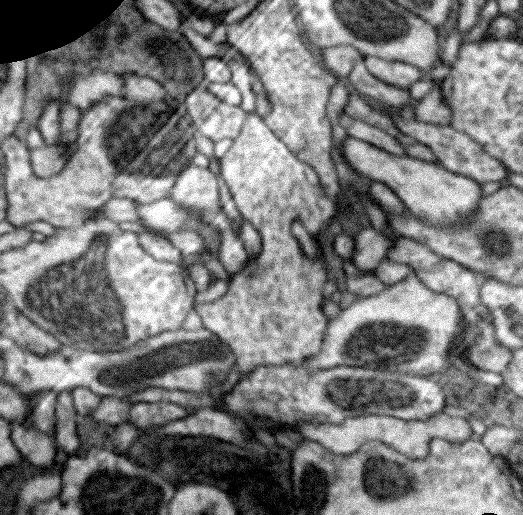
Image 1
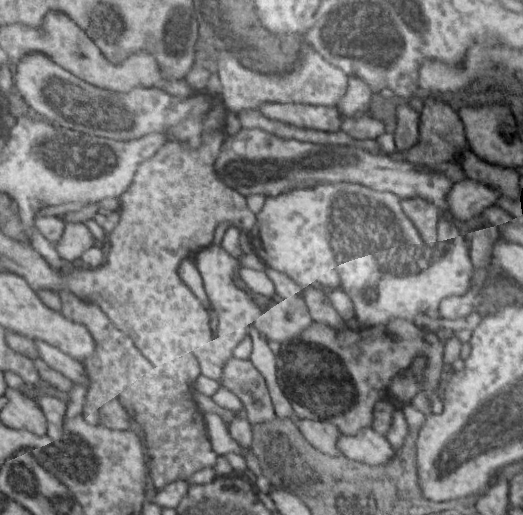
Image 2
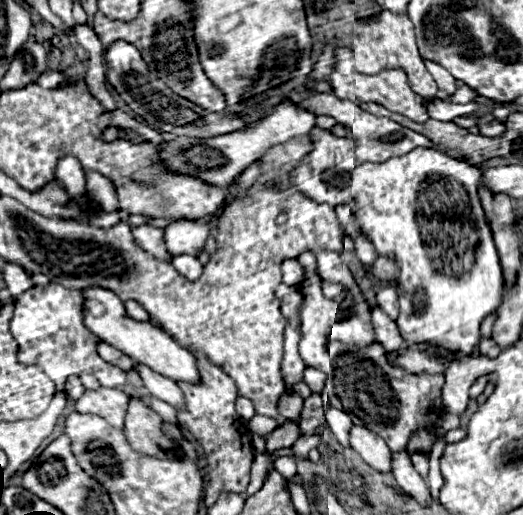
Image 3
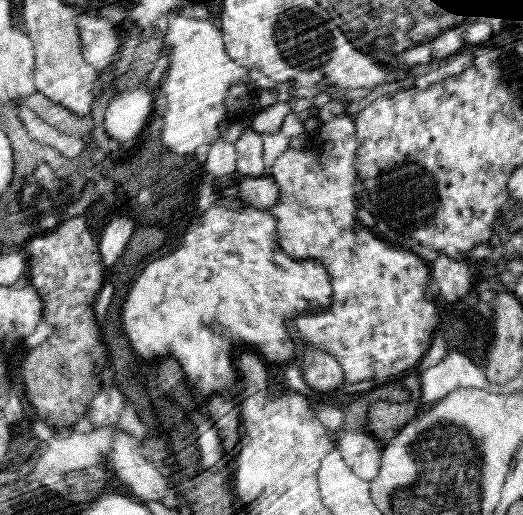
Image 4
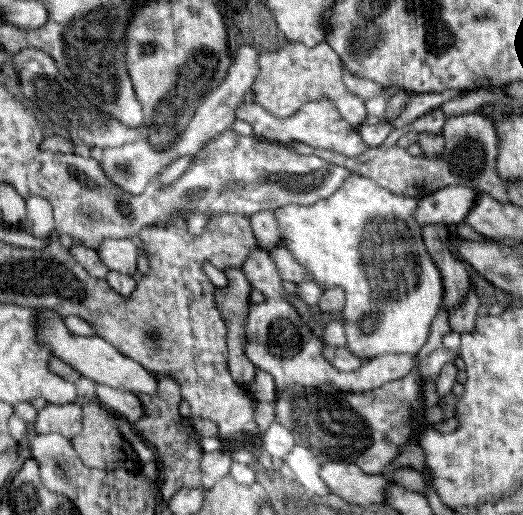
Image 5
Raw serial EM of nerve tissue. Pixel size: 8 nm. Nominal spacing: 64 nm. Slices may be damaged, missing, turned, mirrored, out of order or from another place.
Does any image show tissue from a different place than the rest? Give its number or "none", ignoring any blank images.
4

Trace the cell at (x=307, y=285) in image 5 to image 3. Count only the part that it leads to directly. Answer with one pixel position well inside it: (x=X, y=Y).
(x=365, y=250)

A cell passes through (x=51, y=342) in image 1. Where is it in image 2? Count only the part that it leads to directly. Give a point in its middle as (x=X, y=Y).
(x=424, y=214)

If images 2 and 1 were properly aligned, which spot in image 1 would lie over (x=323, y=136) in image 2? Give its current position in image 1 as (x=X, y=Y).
(x=141, y=396)

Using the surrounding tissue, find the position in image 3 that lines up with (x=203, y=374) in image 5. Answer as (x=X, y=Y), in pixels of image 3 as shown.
(x=258, y=370)

